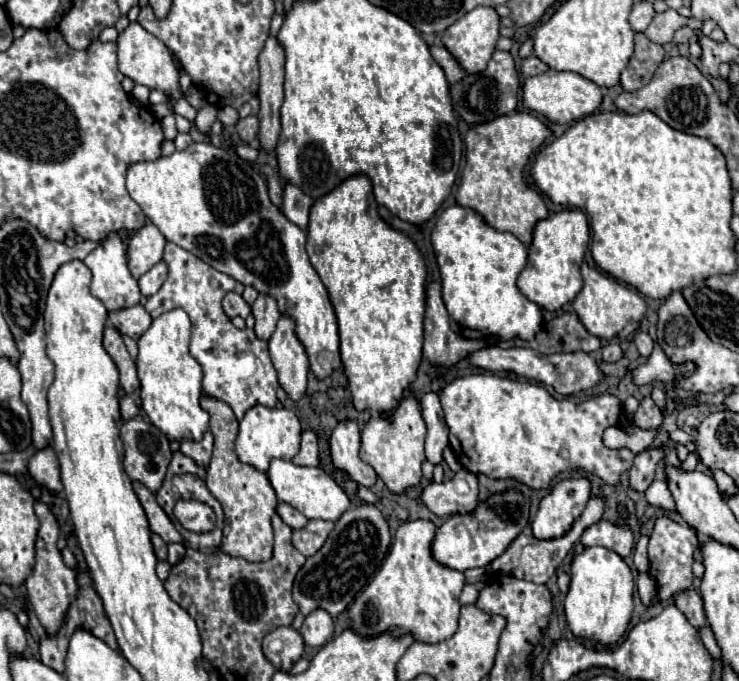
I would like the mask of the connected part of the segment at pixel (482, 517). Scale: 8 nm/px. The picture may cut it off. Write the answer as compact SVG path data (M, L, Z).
M508 490L504 494L492 494L486 500L478 502L476 510L468 514L452 514L438 530L432 542L434 558L454 570L468 570L478 566L488 566L498 558L510 542L526 530L530 524L530 498L520 490Z

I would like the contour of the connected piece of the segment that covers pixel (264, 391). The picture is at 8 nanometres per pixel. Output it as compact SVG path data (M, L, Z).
M168 242L164 248L164 262L168 264L168 278L162 288L148 298L146 310L152 318L164 314L172 308L184 308L192 320L192 340L190 356L202 366L204 382L202 390L222 402L226 402L236 418L240 420L248 408L254 404L276 406L278 374L268 354L268 342L260 340L254 330L238 330L222 310L222 298L228 292L242 292L244 286L236 278L212 270L204 260L196 258L192 252Z

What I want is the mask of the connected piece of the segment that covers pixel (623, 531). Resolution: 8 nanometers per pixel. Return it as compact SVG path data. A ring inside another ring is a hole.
M600 520L584 530L580 542L584 546L606 546L626 558L634 550L634 534L628 524Z

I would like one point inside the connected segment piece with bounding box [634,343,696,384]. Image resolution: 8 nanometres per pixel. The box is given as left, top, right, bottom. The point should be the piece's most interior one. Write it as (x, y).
(659, 368)

